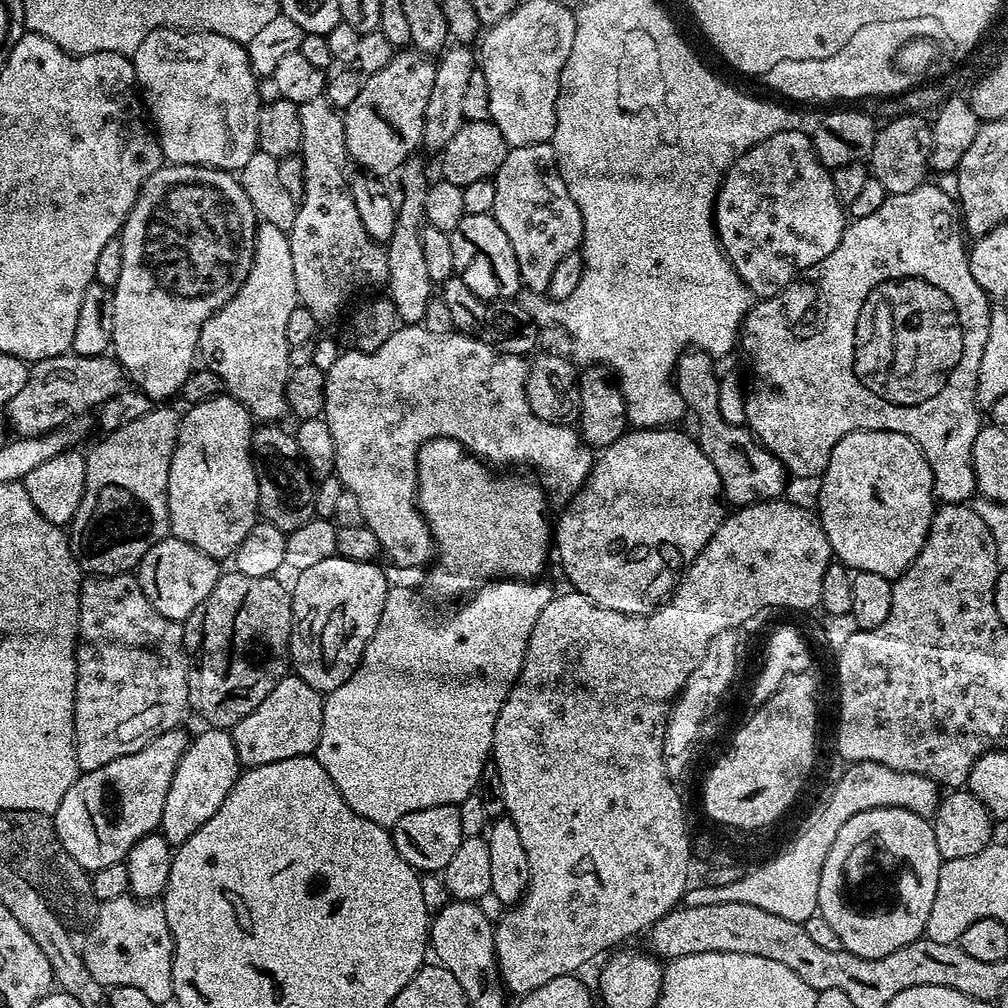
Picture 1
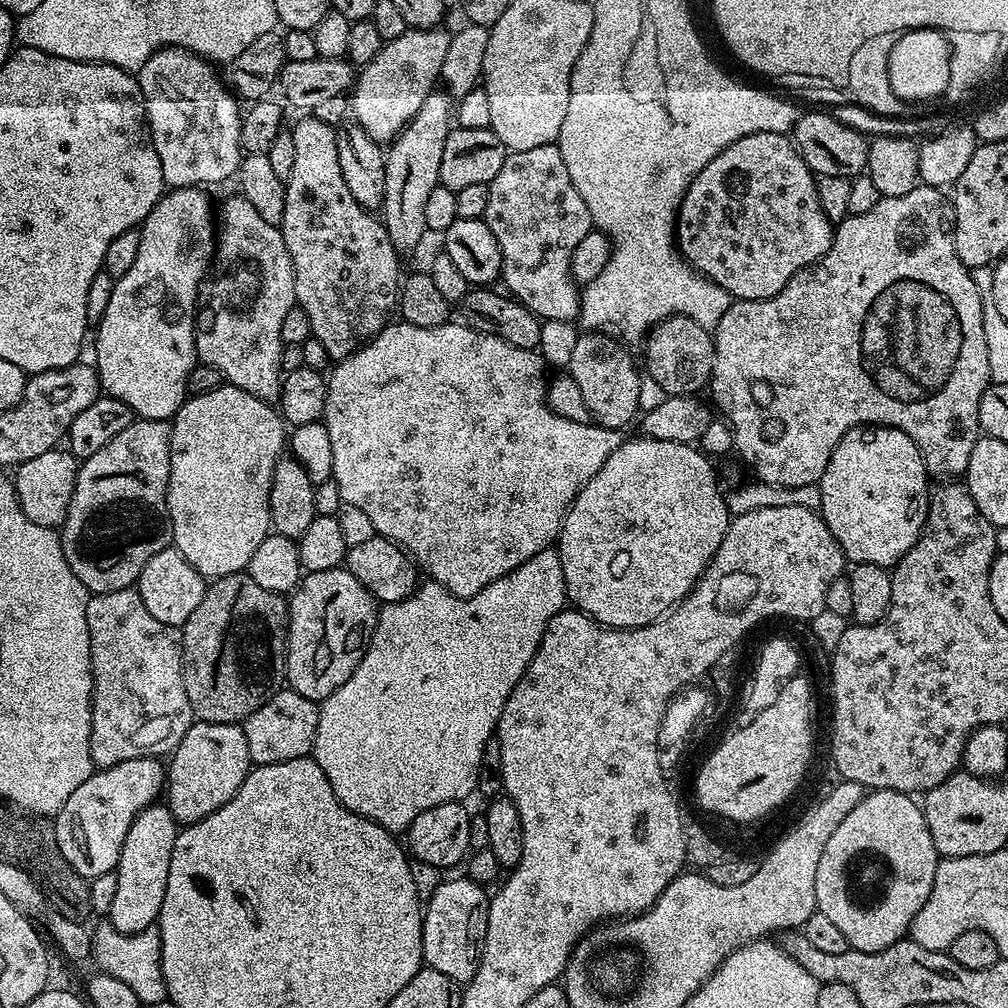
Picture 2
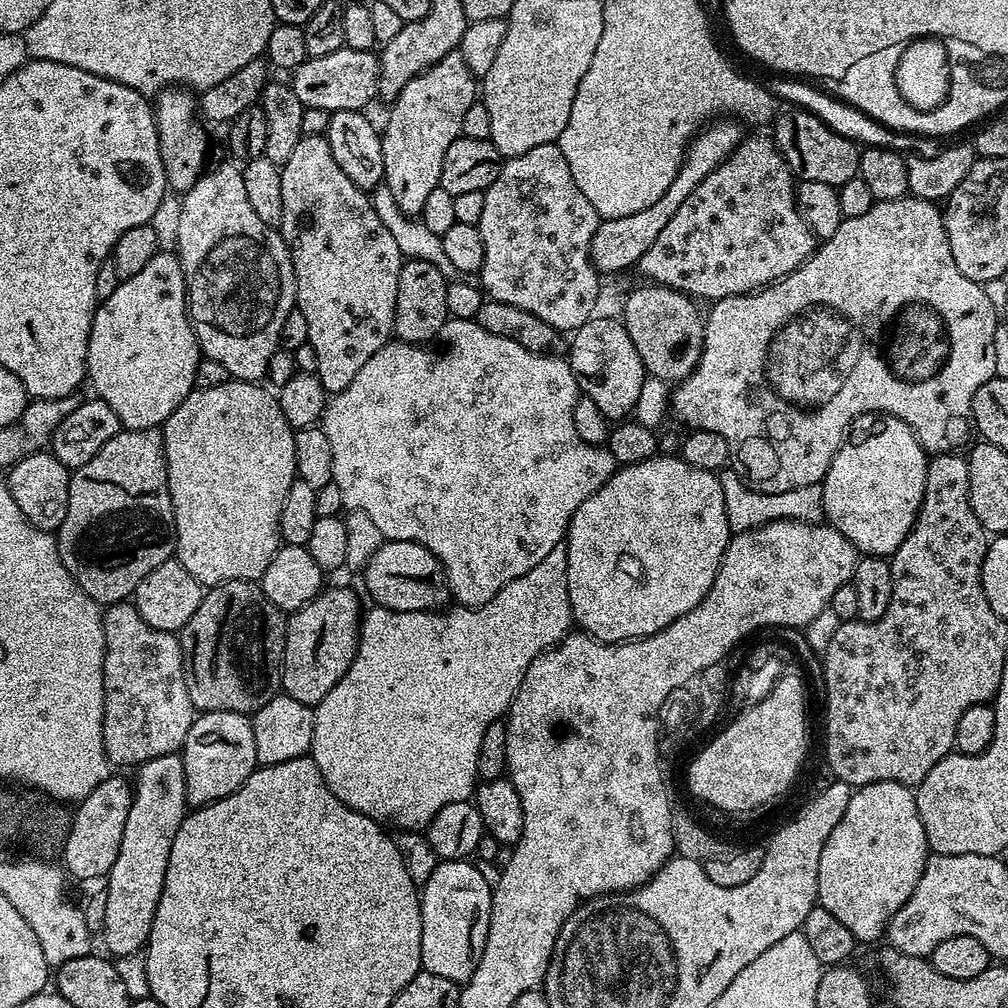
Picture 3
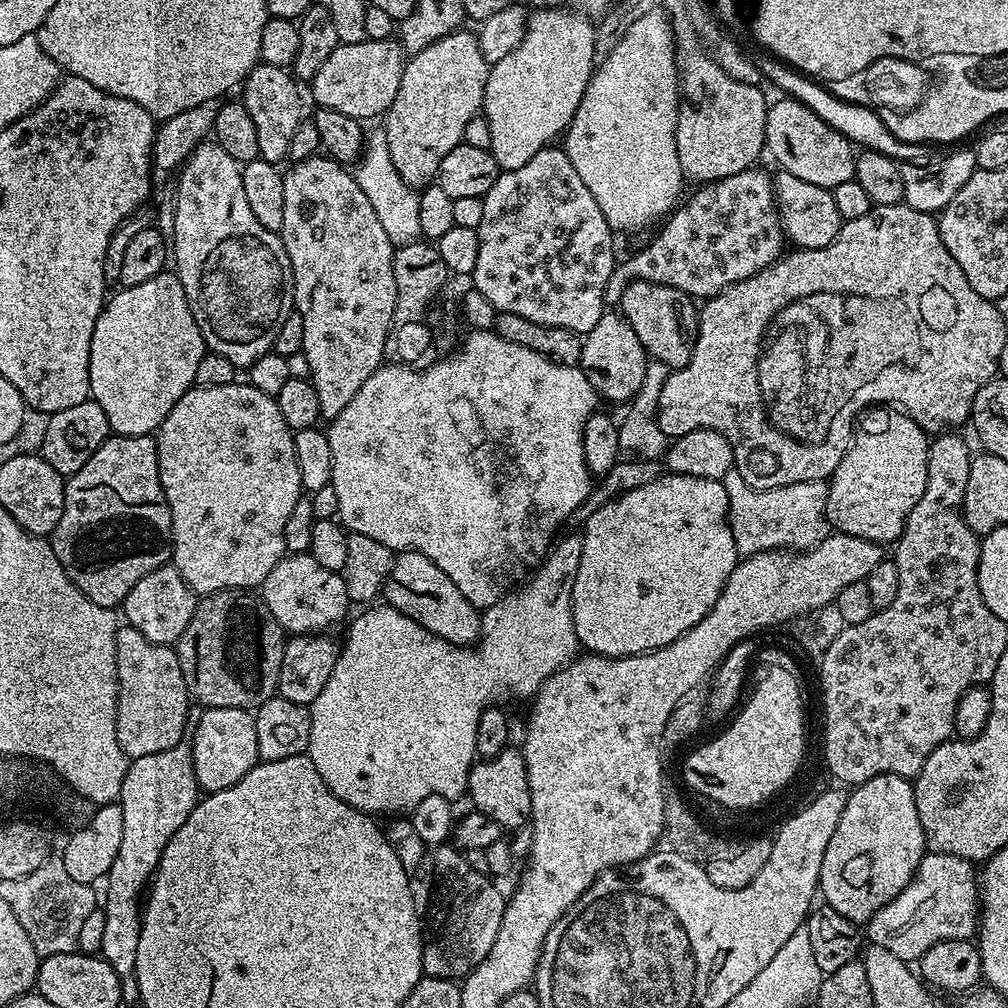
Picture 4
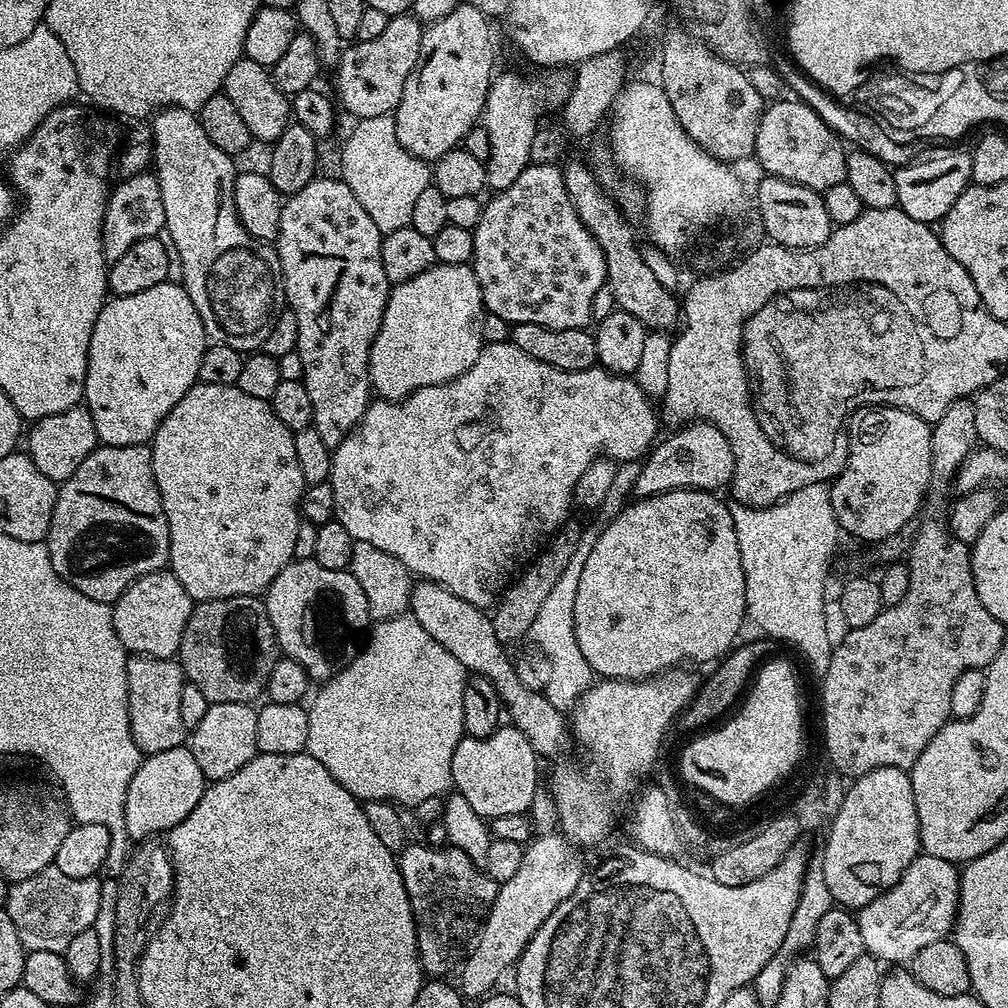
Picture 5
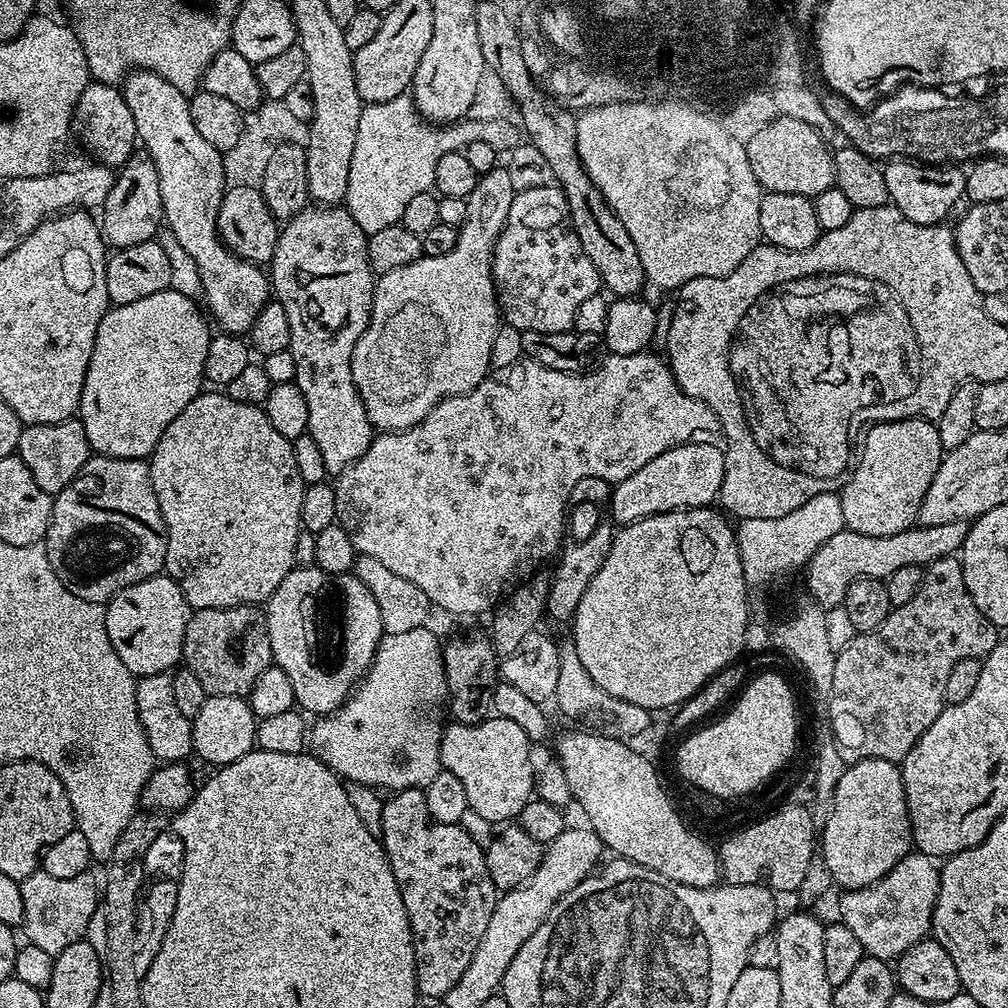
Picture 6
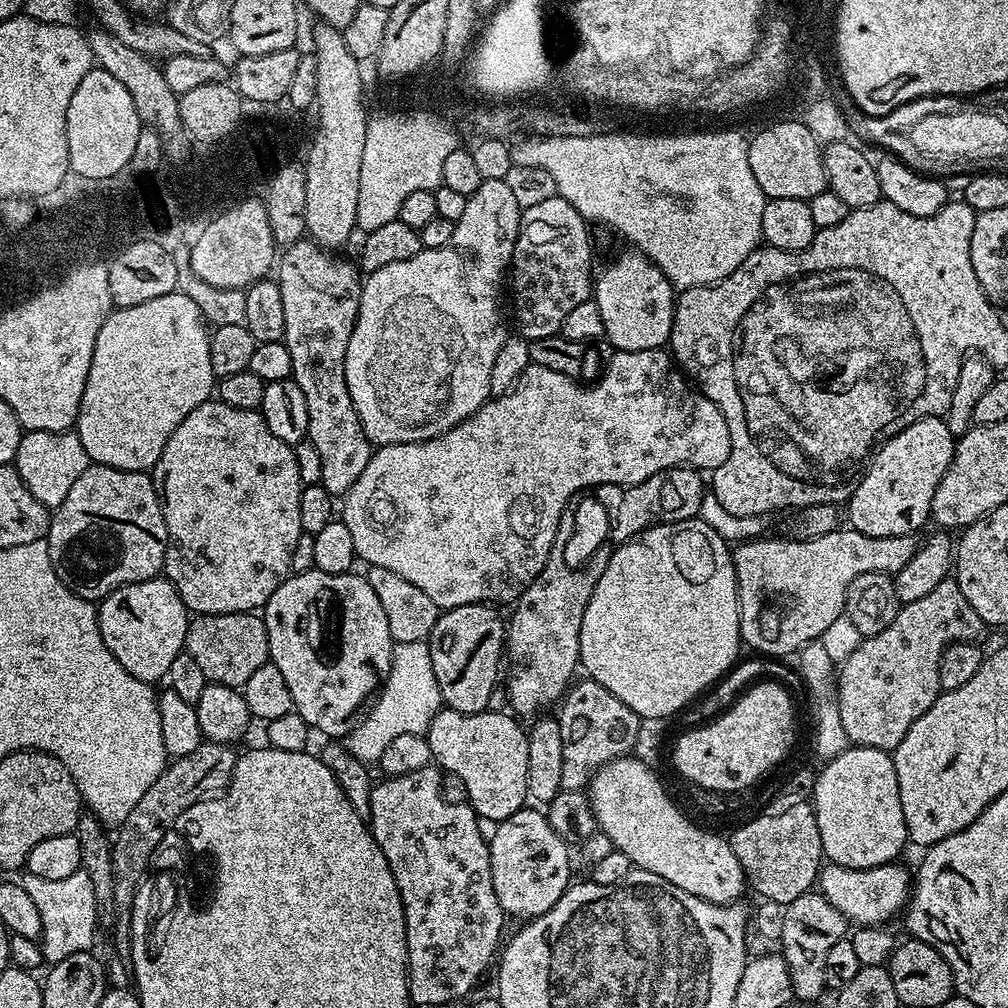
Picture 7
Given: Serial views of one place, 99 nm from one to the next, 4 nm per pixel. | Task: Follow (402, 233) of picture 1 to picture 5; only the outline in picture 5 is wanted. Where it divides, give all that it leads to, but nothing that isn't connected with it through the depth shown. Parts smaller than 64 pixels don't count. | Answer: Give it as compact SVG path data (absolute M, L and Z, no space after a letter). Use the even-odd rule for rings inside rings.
M462 2L454 10L450 10L450 14L446 14L446 18L435 20L433 24L427 25L424 28L424 37L422 38L422 46L420 47L420 60L414 66L410 78L406 78L406 90L402 90L402 98L398 102L394 113L396 117L396 129L398 130L398 142L402 142L405 150L417 156L419 160L435 162L438 158L442 158L442 154L446 154L451 148L457 147L471 128L477 127L478 121L481 119L484 111L484 103L488 97L488 87L492 85L494 79L492 67L496 64L496 48L492 45L492 28L488 24L491 24L489 17L484 16L482 10L478 10L470 2Z

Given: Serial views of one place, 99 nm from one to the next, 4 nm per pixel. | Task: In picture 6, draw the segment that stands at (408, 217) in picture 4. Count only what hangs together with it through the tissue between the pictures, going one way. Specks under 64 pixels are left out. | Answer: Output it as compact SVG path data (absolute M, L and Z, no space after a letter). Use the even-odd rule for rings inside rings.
M411 95L390 98L390 102L374 102L364 104L358 118L358 139L354 141L354 158L350 158L350 182L346 186L343 203L358 226L362 226L367 237L378 234L378 230L386 230L386 226L394 226L400 222L402 213L410 201L434 185L434 170L438 170L438 158L447 152L459 152L470 142L486 142L494 146L498 154L507 153L522 143L522 132L512 120L474 121L469 118L433 126L425 121L416 109Z

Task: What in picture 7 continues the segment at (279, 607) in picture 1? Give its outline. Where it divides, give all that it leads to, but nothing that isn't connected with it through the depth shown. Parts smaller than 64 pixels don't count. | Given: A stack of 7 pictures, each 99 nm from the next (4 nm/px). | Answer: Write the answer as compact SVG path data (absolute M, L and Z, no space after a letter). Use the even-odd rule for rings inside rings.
M231 612L213 616L197 615L188 621L185 649L198 662L202 674L213 684L243 689L244 683L258 670L269 663L268 635L263 615L256 612Z

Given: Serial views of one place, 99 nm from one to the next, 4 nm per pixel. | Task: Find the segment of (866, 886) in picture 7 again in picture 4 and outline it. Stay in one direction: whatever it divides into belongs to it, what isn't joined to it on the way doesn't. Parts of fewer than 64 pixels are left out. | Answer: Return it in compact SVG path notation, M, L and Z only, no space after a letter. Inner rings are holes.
M929 851L920 859L920 865L916 868L916 873L912 876L912 881L878 914L874 914L866 925L866 936L869 941L884 949L890 950L898 958L909 962L919 961L930 946L938 946L938 942L947 940L972 940L978 932L978 921L980 918L980 885L978 883L978 872L973 861L963 860L950 854Z

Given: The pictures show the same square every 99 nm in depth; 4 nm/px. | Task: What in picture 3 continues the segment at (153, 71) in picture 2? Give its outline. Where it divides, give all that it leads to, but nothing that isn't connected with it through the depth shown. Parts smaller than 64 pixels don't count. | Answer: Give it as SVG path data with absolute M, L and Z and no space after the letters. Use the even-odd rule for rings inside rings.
M166 88L155 101L156 129L159 132L159 153L162 154L163 169L166 170L167 182L171 191L178 194L188 192L194 182L205 171L208 140L203 128L198 124L198 102L191 91L184 88Z

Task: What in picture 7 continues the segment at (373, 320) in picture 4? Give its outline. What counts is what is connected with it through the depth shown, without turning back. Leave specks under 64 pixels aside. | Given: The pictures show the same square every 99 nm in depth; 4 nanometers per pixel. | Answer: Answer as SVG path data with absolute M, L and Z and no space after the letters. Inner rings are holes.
M311 238L300 240L296 244L287 245L278 256L278 283L282 290L282 310L286 314L286 330L284 345L290 350L292 363L291 379L295 380L298 390L302 390L302 398L306 398L306 414L308 415L308 441L318 450L322 461L322 478L320 485L334 498L342 498L358 482L358 474L366 470L366 462L370 462L374 445L362 430L362 422L358 418L358 410L354 410L354 402L350 402L350 394L344 377L344 359L346 346L350 342L350 334L354 330L354 322L358 318L360 305L361 273L357 265L343 260L340 254L325 250Z

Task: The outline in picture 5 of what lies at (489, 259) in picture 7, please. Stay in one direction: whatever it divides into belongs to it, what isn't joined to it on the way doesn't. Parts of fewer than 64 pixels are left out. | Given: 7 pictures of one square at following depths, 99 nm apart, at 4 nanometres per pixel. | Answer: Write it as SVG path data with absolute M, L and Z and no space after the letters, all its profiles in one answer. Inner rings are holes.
M552 70L542 74L546 76L515 76L514 73L508 72L505 76L497 75L488 87L482 126L486 134L490 134L490 154L486 161L489 189L509 188L514 178L518 178L518 174L522 174L522 170L526 170L528 165L533 163L531 146L536 132L542 127L540 115L551 104L560 106L565 101L565 85L556 84L560 80L558 73L560 72ZM435 263L422 274L391 285L382 326L372 343L368 379L377 397L402 400L420 388L457 380L485 346L482 290L471 263Z

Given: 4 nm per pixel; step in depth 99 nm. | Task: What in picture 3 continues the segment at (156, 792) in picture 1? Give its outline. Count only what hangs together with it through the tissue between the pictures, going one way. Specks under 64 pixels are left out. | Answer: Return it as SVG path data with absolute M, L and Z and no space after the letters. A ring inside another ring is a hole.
M112 774L100 785L94 786L94 790L90 790L90 794L75 805L76 812L74 808L72 825L62 853L63 867L71 875L73 872L80 880L107 877L118 856L132 796L133 785L129 781L124 781L122 777Z

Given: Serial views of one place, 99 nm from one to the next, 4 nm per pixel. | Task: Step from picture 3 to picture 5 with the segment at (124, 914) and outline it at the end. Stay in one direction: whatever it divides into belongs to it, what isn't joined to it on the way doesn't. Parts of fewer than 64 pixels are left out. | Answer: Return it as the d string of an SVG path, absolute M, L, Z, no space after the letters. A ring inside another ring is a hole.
M180 745L168 751L153 752L142 761L127 788L124 811L125 833L140 842L171 831L201 801L208 781L194 760L191 747Z

